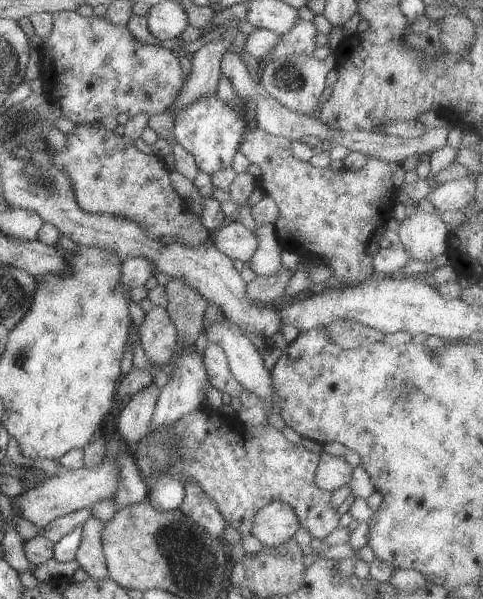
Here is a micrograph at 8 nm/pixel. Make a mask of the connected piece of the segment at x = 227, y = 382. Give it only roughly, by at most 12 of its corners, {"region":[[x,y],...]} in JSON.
{"region":[[210,342],[203,358],[211,385],[240,396],[225,349]]}

